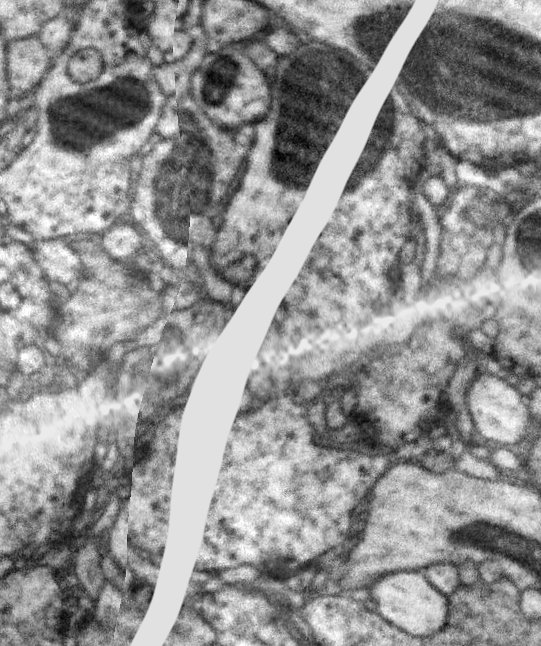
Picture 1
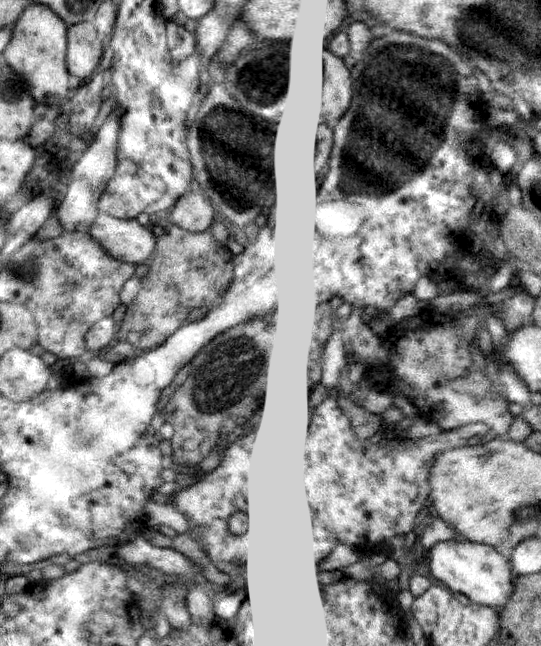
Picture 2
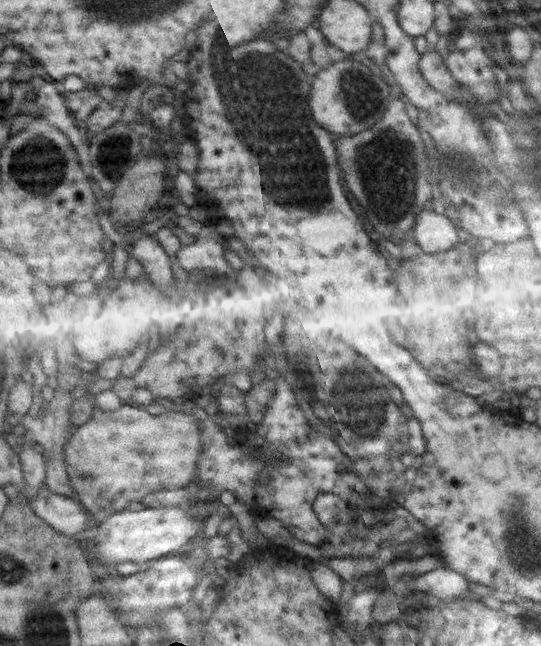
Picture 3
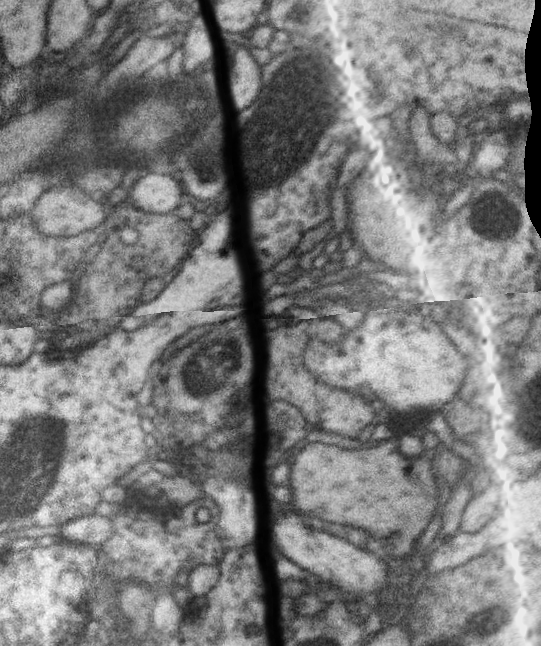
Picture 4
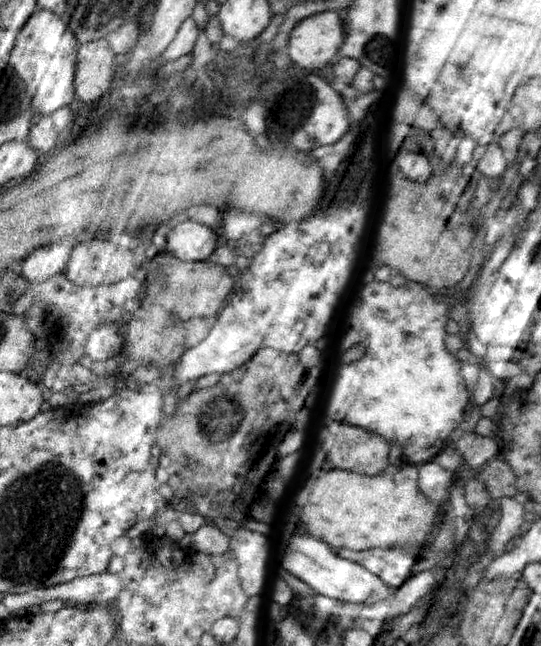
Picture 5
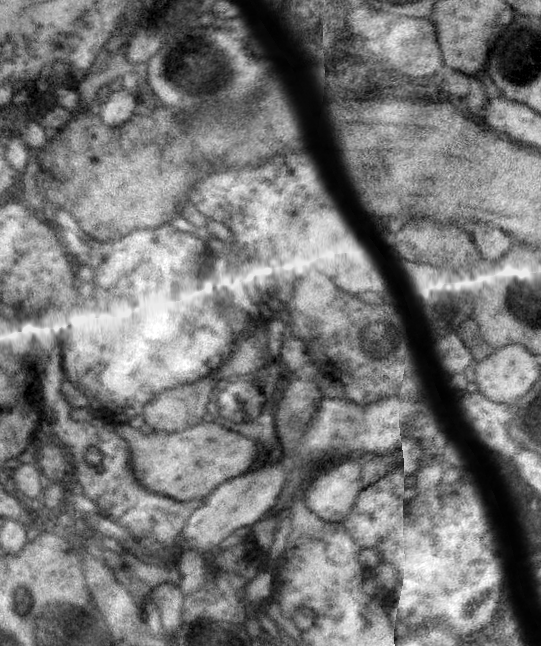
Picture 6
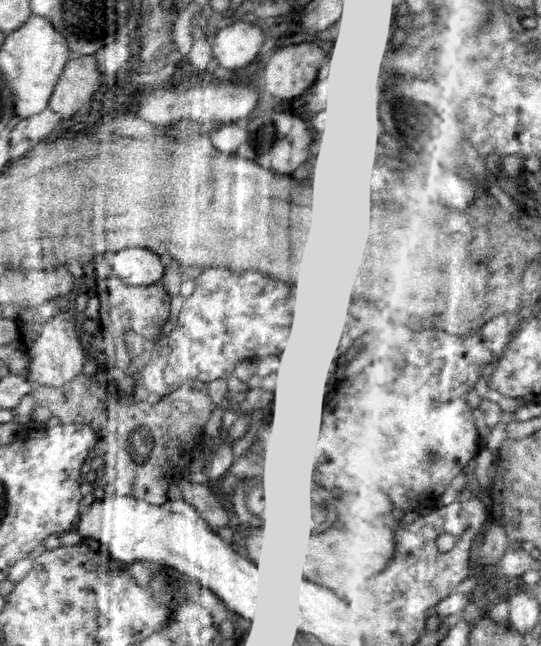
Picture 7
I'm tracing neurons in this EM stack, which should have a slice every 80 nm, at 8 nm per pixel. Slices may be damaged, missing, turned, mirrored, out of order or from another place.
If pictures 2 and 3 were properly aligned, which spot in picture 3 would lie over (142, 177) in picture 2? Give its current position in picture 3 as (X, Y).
(486, 202)

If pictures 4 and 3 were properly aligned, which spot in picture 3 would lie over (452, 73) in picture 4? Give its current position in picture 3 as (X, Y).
(100, 32)

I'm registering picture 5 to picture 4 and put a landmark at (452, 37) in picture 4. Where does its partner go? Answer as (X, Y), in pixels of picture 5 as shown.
(493, 74)

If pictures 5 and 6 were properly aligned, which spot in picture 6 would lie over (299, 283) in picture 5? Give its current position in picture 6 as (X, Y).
(308, 208)

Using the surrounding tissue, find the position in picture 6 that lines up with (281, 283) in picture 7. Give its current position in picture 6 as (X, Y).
(256, 176)

